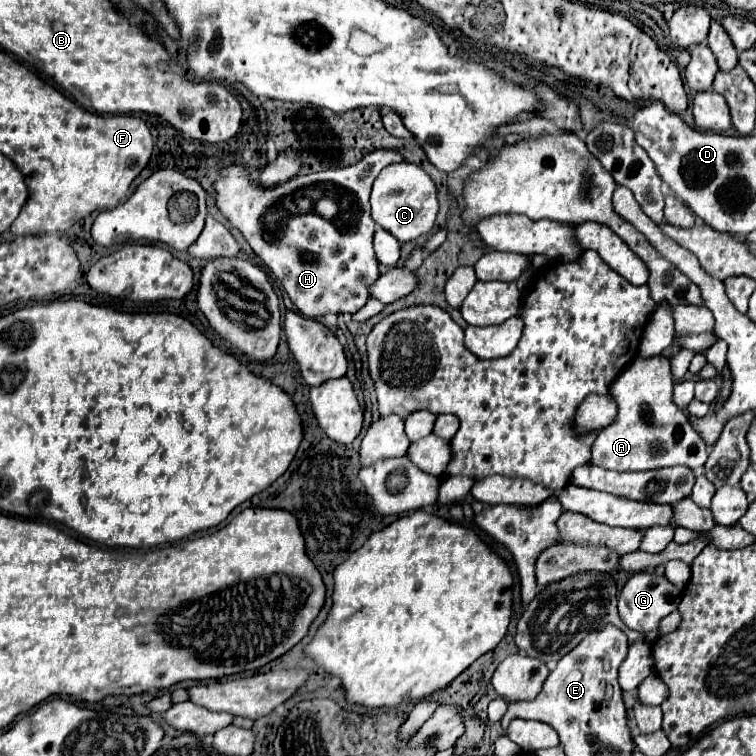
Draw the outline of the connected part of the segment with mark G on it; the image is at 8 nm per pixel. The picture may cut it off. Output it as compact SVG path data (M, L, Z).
M641 571L641 573L635 573L623 587L621 597L619 597L619 615L629 629L643 631L645 635L655 635L659 621L665 615L669 615L671 611L675 611L679 601L681 601L681 589L677 589L673 583L669 583L665 579L665 575Z

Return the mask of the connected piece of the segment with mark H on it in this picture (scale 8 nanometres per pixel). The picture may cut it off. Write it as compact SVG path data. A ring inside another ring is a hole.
M377 149L351 167L301 175L289 179L285 185L275 189L261 189L251 185L247 171L239 165L231 165L223 169L221 177L215 181L217 207L231 221L231 225L245 235L251 249L283 283L287 295L305 317L321 317L327 313L355 313L367 303L369 299L367 287L379 277L377 269L379 263L373 251L375 221L371 219L371 205L369 205L371 185L381 173L381 169L399 161L403 161L401 153L391 149ZM325 197L335 201L337 205L337 213L327 219L321 215L321 211L317 211L317 203L323 201Z

